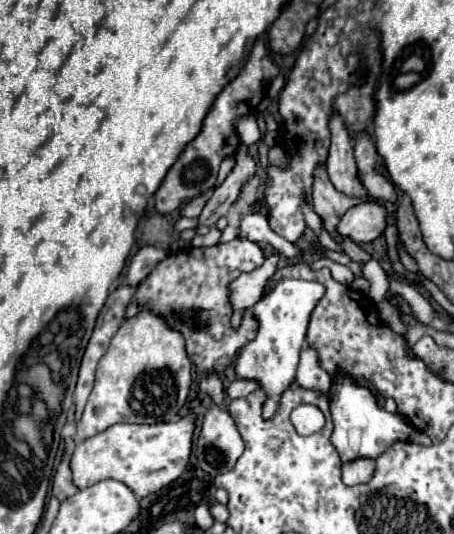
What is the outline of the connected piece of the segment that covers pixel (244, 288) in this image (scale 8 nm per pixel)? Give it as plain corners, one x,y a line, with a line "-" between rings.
271,255
265,259
265,263
259,269
253,269
249,273
241,273
237,279
233,279
229,283
229,301
233,307
233,317
231,317
231,325
237,331
245,311
249,311
263,295
263,289
267,285
267,281
271,279
271,273
275,273
277,269
277,255

